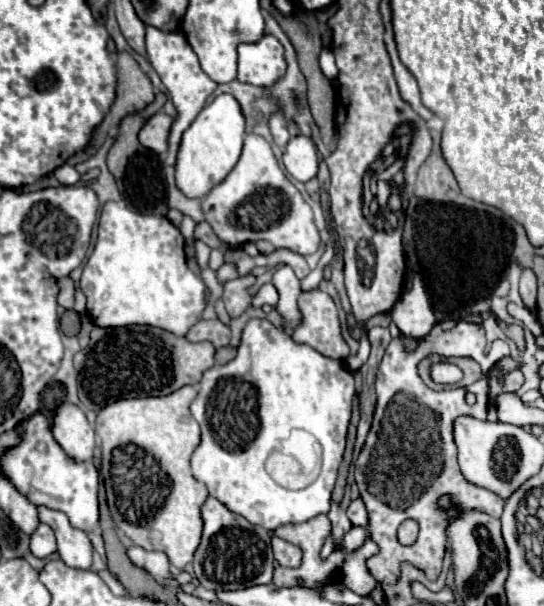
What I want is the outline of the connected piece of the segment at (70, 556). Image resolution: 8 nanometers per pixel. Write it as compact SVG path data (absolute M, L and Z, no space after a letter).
M44 506L38 508L40 522L48 524L58 540L58 554L70 568L88 570L92 564L92 542L86 532L70 526L68 518L58 510L48 510Z

